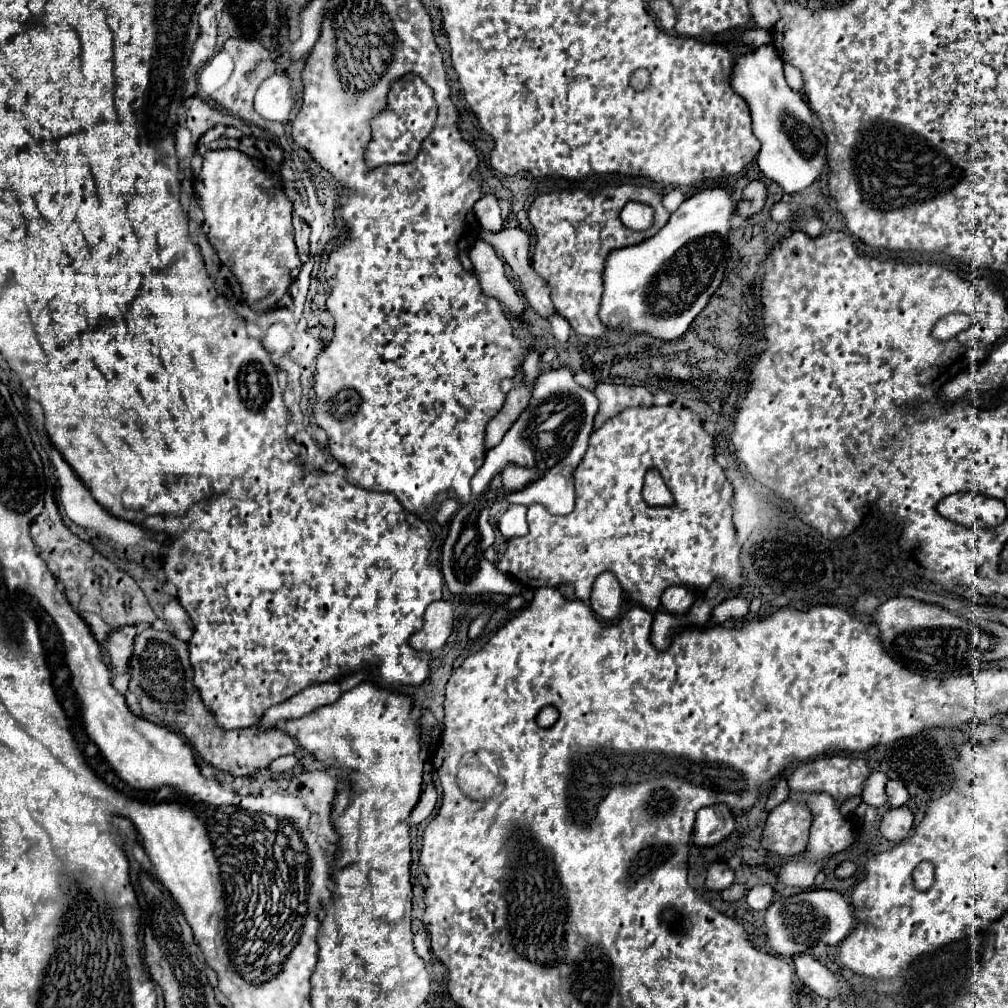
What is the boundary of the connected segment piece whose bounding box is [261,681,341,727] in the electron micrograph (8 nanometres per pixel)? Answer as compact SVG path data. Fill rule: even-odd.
M323 683L323 685L311 685L307 689L303 689L301 693L293 695L289 701L275 705L271 709L265 711L265 717L261 719L261 725L267 727L275 727L277 721L283 719L297 719L297 717L305 717L311 711L315 711L317 707L329 705L333 701L337 701L341 695L341 687L339 683Z

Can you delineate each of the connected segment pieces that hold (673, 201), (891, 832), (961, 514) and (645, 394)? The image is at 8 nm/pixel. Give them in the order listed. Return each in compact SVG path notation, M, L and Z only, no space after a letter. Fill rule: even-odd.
M671 189L665 197L663 197L663 205L667 211L675 211L675 207L679 207L685 201L685 195L679 189Z
M893 807L887 809L881 817L881 833L889 841L903 841L911 833L913 813L909 807Z
M953 493L939 501L937 511L953 523L977 529L995 527L1007 517L1007 509L1001 499L979 493Z
M597 383L595 395L599 399L599 411L595 415L595 429L627 407L651 407L653 405L653 395L645 387L637 387L637 385Z

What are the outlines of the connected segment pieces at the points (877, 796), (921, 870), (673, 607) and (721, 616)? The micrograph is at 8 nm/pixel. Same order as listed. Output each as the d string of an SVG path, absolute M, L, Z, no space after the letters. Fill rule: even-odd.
M873 771L869 777L867 777L867 783L863 787L863 801L867 805L873 805L873 807L883 807L887 805L887 799L885 799L885 783L887 783L887 777L879 771Z
M929 861L919 863L917 871L913 871L913 881L919 891L927 891L933 885L933 865Z
M669 587L661 597L661 605L671 615L679 615L679 617L691 609L693 601L695 601L695 595L687 587Z
M741 597L723 599L719 605L713 607L711 621L713 623L725 623L727 619L743 619L747 613L749 613L749 601L745 601Z

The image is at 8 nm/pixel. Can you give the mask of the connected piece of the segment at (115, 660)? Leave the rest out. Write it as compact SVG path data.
M127 625L123 629L113 631L107 637L107 651L111 657L111 663L115 665L115 669L119 673L125 673L129 669L129 661L133 655L133 641L137 635L137 627L135 625Z

